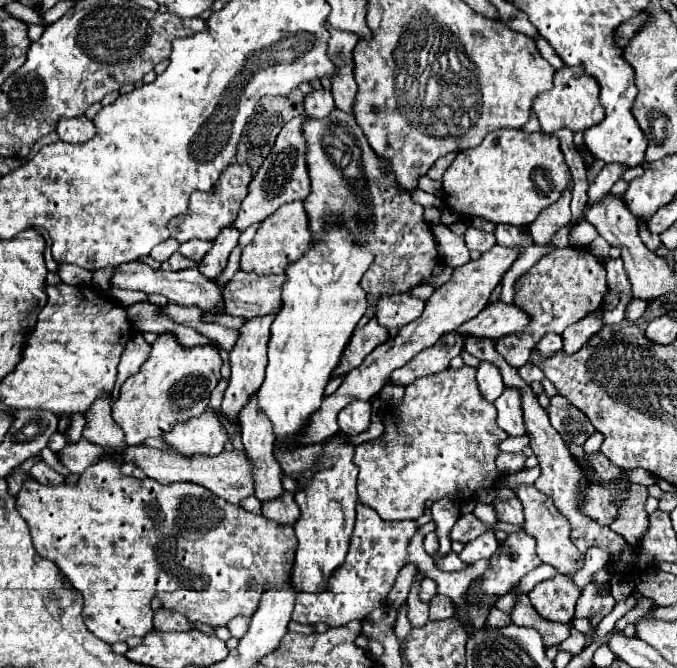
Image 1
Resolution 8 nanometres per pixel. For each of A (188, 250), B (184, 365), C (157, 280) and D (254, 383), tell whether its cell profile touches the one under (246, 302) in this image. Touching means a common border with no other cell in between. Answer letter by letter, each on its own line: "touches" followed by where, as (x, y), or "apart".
A: apart
B: apart
C: touches (223, 300)
D: touches (261, 316)

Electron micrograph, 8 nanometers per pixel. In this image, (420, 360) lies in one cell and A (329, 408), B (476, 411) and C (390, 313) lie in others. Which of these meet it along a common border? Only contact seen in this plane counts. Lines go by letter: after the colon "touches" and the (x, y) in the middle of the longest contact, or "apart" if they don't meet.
A: touches (419, 351)
B: touches (426, 375)
C: apart

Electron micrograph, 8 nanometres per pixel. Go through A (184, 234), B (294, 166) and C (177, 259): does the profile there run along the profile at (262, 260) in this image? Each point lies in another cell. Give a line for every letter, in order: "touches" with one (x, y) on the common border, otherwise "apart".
A: apart
B: touches (280, 207)
C: apart

